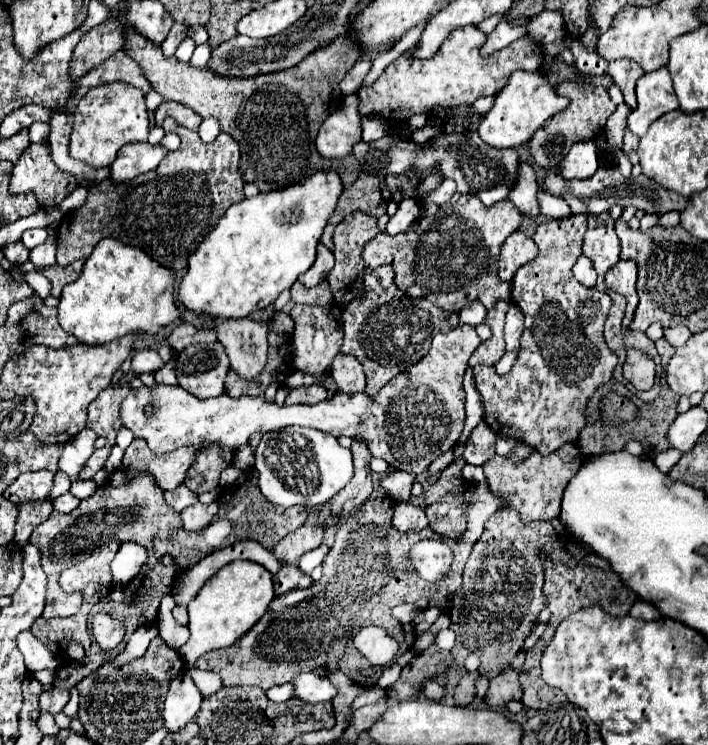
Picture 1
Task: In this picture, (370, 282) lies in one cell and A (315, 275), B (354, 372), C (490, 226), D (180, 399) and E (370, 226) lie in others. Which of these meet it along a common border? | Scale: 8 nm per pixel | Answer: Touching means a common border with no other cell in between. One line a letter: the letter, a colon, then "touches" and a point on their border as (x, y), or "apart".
A: apart
B: touches (360, 365)
C: touches (406, 292)
D: touches (412, 366)
E: touches (354, 298)

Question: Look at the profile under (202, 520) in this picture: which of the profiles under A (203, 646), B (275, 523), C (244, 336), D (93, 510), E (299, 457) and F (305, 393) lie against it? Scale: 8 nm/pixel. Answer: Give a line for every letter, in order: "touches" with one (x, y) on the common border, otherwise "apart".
A: apart
B: touches (218, 509)
C: apart
D: touches (181, 520)
E: apart
F: apart

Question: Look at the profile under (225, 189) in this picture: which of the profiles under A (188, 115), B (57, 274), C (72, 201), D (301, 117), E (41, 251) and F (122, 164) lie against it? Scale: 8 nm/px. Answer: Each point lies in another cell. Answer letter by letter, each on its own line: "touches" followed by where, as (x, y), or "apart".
A: touches (178, 123)
B: touches (70, 262)
C: touches (78, 206)
D: touches (239, 153)
E: touches (55, 250)
F: touches (138, 174)

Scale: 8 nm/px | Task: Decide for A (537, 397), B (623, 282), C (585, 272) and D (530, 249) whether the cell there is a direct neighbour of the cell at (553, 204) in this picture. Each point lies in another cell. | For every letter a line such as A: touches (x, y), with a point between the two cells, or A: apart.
A: touches (557, 218)
B: apart
C: apart
D: apart

